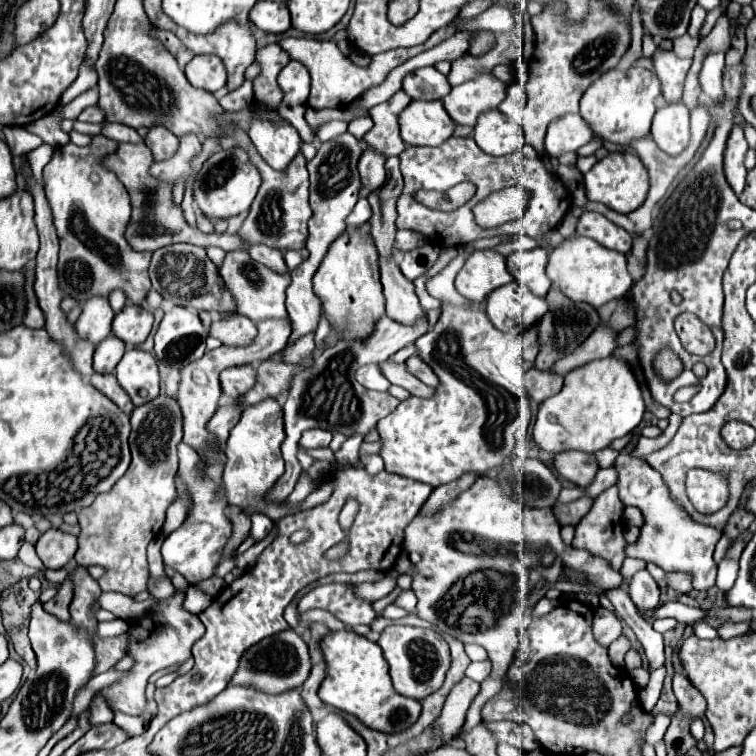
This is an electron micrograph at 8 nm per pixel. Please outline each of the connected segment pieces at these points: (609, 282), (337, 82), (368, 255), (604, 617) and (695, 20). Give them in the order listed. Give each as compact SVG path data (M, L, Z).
M580 235L566 239L560 247L550 253L546 271L548 277L552 277L552 283L566 297L570 297L572 301L588 303L596 309L614 299L620 299L632 287L632 277L626 269L626 257L612 249L604 249L604 245L600 245L598 241Z
M446 25L444 29L438 29L426 43L416 45L416 47L408 47L408 49L392 49L388 53L378 53L372 57L370 67L358 67L354 65L332 41L322 41L322 39L314 39L314 37L286 37L282 39L278 45L282 49L286 49L290 53L292 59L304 63L310 71L312 77L312 91L310 91L310 99L308 105L314 109L324 109L324 107L342 107L342 105L350 105L356 97L360 97L364 91L380 85L388 73L392 69L396 69L398 65L402 65L404 61L408 61L410 57L416 57L422 51L428 51L436 45L440 45L442 41L450 39L452 35L456 35L458 29L456 25Z
M370 223L346 227L346 231L332 241L314 275L314 291L322 299L322 309L330 323L344 333L342 339L364 339L372 333L376 319L384 313L384 295L380 285L378 249L370 235Z
M598 607L594 613L594 637L596 637L596 641L602 645L610 645L612 641L616 641L620 637L620 631L622 631L622 625L620 625L618 617L612 611Z
M695 6L692 9L690 26L688 28L688 33L696 37L698 35L698 31L700 31L700 27L702 27L702 23L704 23L704 17L706 17L706 11L702 9L700 6Z

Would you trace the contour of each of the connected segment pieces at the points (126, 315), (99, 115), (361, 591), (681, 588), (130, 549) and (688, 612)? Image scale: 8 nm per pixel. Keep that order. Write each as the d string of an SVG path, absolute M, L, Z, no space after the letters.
M126 305L112 323L112 335L122 339L126 345L140 345L146 341L146 337L150 335L154 317L152 313L148 313L144 307L138 305Z
M86 107L80 115L78 121L86 121L86 123L102 123L104 121L104 113L98 107Z
M384 577L382 581L376 581L376 583L360 583L360 585L354 585L352 591L356 597L368 601L368 603L374 603L382 597L386 597L388 593L392 593L392 589L396 587L396 579L392 577Z
M668 571L666 573L666 583L670 589L678 591L678 593L690 593L692 587L692 579L690 573L680 573L680 571Z
M158 395L154 401L136 407L130 415L130 421L132 463L108 493L96 495L94 503L78 513L82 531L78 535L78 551L74 559L82 567L100 565L106 569L98 579L102 591L135 597L147 590L148 543L162 529L166 521L166 509L176 499L176 445L182 439L182 413L176 399Z
M672 601L672 603L666 603L662 607L658 607L650 621L656 621L656 619L664 619L664 617L674 617L676 621L682 621L682 623L690 623L690 621L696 621L696 619L702 619L704 617L704 611L702 609L694 609L694 607L688 607L688 605L682 605L678 601Z

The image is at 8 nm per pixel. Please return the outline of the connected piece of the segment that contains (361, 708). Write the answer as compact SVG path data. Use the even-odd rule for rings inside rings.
M336 631L324 637L322 655L328 665L328 677L322 681L318 697L326 705L358 717L364 725L380 733L402 733L418 721L422 705L416 699L394 691L388 677L388 663L384 661L378 643L372 643L354 631Z

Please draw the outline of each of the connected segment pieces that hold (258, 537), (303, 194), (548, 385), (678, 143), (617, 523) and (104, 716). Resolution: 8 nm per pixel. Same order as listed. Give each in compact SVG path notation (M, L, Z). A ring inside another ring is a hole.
M254 513L252 515L252 529L250 529L250 537L254 539L254 543L262 541L268 537L268 533L272 531L274 527L274 521L268 519L266 515L260 515L260 513Z
M236 129L232 133L232 139L242 149L248 151L250 161L262 173L262 187L260 187L260 191L258 191L258 195L250 207L246 221L242 223L238 235L246 241L266 243L268 247L276 247L280 251L305 247L308 237L308 219L312 217L312 209L308 203L308 169L306 169L304 155L298 155L290 163L290 167L284 173L280 173L280 171L274 171L272 167L268 167L268 163L258 155L258 151L254 149L254 145L250 143L250 139L246 137L246 133L242 129Z
M530 367L526 373L526 389L530 399L542 403L544 399L556 395L562 389L562 377L558 373L538 371L536 367Z
M682 101L656 111L652 121L652 139L668 155L680 155L688 147L690 115Z
M616 485L606 489L604 493L600 493L600 497L594 501L592 509L580 519L580 523L576 525L576 533L574 533L574 541L572 547L576 549L588 549L592 555L602 557L604 561L608 561L608 565L612 565L612 569L620 569L622 561L624 561L624 547L626 547L626 539L622 535L622 511L624 505L618 499L618 489Z
M98 691L94 697L92 697L92 703L90 703L90 727L94 725L100 725L100 723L110 723L112 721L112 711L104 705L102 701L102 693Z

